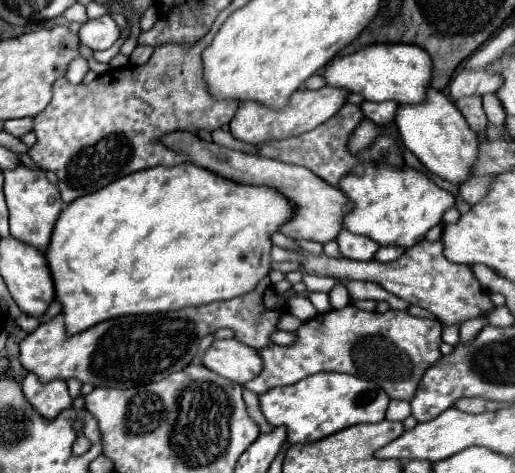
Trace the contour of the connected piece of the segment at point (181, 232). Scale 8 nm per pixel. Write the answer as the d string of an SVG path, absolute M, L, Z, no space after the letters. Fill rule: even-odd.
M180 164L172 168L150 168L140 170L134 174L128 174L124 178L114 180L112 184L104 186L98 192L92 192L88 196L80 196L80 200L74 200L68 204L54 226L52 240L44 252L48 260L48 268L54 280L54 292L56 302L62 306L64 324L68 334L78 334L88 328L92 328L96 322L120 318L120 316L138 316L138 314L158 314L158 312L172 312L182 310L186 306L200 306L196 302L216 302L216 300L230 300L240 294L248 294L256 288L256 284L270 272L270 234L284 224L292 216L292 204L284 200L284 196L276 196L272 188L240 188L240 184L228 184L228 180L220 180L220 176L212 176L212 172L204 172L202 168L196 168L194 164Z

